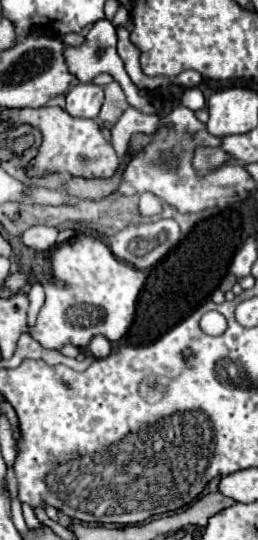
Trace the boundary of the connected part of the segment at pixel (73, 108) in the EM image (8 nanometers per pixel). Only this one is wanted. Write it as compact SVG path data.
M79 83L65 95L65 111L73 117L93 119L99 115L103 103L103 89L93 83Z

